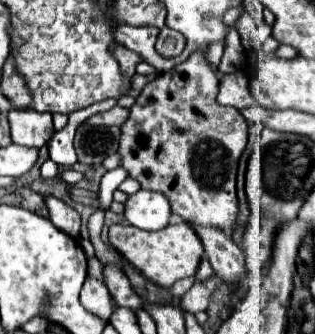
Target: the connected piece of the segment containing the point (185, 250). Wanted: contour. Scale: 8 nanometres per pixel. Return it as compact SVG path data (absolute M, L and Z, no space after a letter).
M187 223L167 225L159 231L139 231L131 225L111 225L109 241L149 283L165 289L183 277L195 277L203 257L203 245Z

